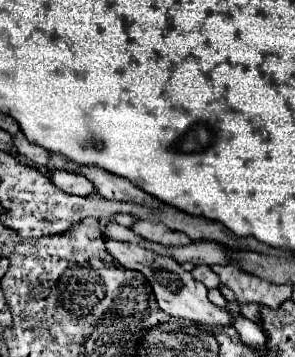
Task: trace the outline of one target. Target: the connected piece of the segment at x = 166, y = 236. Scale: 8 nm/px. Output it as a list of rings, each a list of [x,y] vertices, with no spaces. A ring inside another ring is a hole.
[[[136,221],[132,225],[132,231],[136,235],[142,235],[144,239],[162,243],[162,245],[188,245],[192,239],[180,231],[172,231],[160,223],[150,223],[150,221]]]

